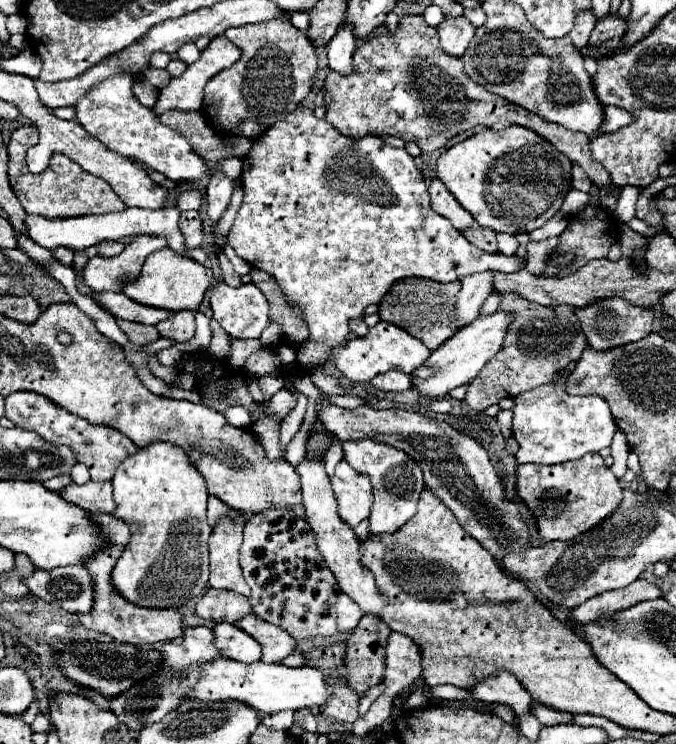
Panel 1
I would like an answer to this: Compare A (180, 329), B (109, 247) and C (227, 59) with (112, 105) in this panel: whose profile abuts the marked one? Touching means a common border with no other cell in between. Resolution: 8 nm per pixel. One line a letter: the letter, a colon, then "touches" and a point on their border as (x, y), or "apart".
A: apart
B: apart
C: touches (153, 113)

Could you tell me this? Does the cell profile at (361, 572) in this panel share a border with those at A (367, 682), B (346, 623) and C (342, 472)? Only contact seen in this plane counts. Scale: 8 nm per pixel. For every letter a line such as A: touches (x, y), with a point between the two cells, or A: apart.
A: touches (372, 614)
B: touches (354, 601)
C: touches (337, 504)

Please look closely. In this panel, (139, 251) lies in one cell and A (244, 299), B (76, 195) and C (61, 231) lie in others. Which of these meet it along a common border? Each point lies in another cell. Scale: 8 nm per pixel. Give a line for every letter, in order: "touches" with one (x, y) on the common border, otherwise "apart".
A: apart
B: apart
C: touches (149, 236)

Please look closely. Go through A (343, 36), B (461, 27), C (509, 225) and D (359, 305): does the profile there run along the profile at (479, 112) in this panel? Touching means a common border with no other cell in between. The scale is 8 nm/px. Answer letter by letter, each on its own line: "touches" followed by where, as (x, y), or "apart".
A: touches (351, 63)
B: touches (441, 46)
C: touches (537, 134)
D: touches (345, 135)

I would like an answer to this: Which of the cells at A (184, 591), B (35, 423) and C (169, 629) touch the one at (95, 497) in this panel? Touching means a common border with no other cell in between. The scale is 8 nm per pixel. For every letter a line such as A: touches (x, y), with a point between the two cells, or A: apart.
A: touches (113, 497)
B: touches (100, 481)
C: touches (101, 513)

